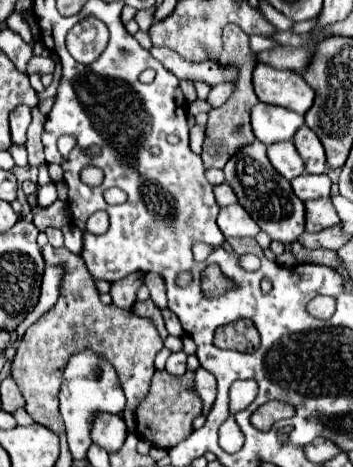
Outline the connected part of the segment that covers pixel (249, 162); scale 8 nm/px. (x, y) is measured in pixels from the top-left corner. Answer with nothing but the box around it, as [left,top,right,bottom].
[224,141,306,245]

